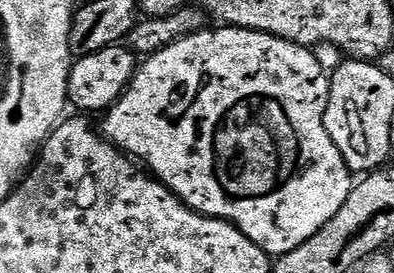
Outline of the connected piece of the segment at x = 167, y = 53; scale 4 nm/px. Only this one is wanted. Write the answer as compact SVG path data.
M225 24L219 25L217 28L219 30L209 30L209 28L197 30L194 34L178 38L172 44L168 44L168 48L164 48L160 52L149 55L149 57L139 65L138 71L135 72L134 79L130 82L130 85L127 86L126 91L120 95L117 102L115 102L109 110L105 111L103 118L106 119L103 120L102 126L100 122L100 130L108 141L118 147L121 153L141 163L149 173L153 174L158 181L164 183L164 185L166 185L166 187L168 187L168 189L186 206L191 206L197 214L206 214L210 218L223 218L225 222L232 223L240 232L244 232L244 236L248 236L248 240L255 242L256 245L258 245L261 250L266 251L267 254L271 256L281 256L288 252L292 252L296 248L300 248L300 244L304 244L304 240L316 236L316 232L320 232L320 228L324 228L324 226L336 216L340 208L344 207L344 202L348 200L349 192L356 183L354 178L350 179L350 177L352 177L352 171L350 167L347 166L344 156L340 152L340 148L336 148L332 136L328 136L328 132L326 131L326 105L328 104L328 96L330 95L330 74L328 70L322 67L322 62L314 55L317 53L315 53L313 49L298 46L295 42L289 42L288 40L277 38L271 34L265 34L259 30L245 30L239 26L228 26Z

